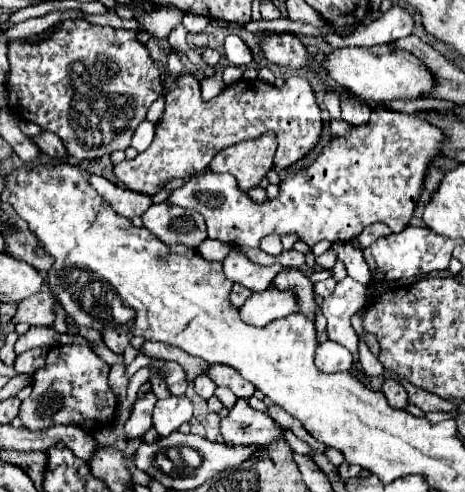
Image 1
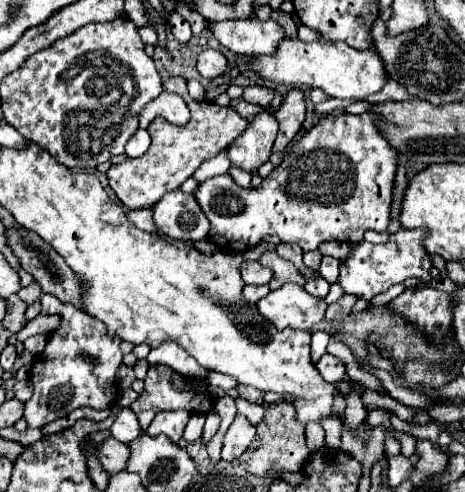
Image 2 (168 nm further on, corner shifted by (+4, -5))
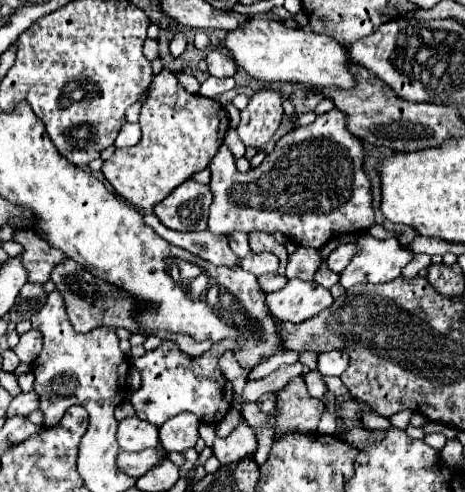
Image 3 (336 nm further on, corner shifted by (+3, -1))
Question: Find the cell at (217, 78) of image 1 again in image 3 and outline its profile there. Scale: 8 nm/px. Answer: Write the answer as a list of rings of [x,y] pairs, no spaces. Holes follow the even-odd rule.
[[[177,73],[177,77],[179,77],[179,83],[187,91],[191,91],[191,93],[197,93],[199,91],[199,81],[195,79],[195,75],[191,75],[191,73]]]

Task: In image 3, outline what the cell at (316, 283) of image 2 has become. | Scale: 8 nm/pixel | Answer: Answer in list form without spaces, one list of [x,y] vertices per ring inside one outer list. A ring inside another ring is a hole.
[[[297,247],[293,255],[289,255],[287,263],[287,277],[289,279],[301,279],[301,281],[313,281],[317,269],[321,265],[321,255],[317,249],[311,247]]]

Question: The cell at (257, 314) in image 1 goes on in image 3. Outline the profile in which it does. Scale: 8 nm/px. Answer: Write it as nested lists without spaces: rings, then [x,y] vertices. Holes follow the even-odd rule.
[[[289,279],[287,285],[267,295],[267,307],[279,321],[301,323],[333,305],[333,297],[319,283]]]

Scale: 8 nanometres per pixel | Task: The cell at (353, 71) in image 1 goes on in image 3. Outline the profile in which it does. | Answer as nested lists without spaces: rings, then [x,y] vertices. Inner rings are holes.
[[[251,17],[251,29],[243,33],[227,33],[225,47],[251,77],[267,83],[303,83],[313,87],[351,89],[357,85],[349,71],[351,57],[347,49],[329,35],[319,35],[303,29],[289,29],[279,19]]]

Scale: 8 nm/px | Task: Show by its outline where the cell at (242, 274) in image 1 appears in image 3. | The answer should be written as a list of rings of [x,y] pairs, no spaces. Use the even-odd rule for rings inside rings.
[[[249,253],[241,261],[241,267],[259,277],[259,275],[265,275],[265,273],[277,273],[279,259],[271,253]]]

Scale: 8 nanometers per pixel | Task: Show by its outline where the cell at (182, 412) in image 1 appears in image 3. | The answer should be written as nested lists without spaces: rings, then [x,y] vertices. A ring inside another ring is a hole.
[[[187,411],[171,417],[171,421],[165,421],[165,425],[159,429],[159,441],[161,447],[171,453],[181,453],[187,447],[193,447],[199,439],[199,419]]]

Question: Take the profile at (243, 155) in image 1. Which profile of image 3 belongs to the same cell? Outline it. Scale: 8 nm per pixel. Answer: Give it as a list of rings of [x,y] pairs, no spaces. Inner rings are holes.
[[[257,91],[241,111],[241,123],[237,125],[239,139],[245,147],[263,149],[279,129],[281,117],[281,95],[275,91]]]

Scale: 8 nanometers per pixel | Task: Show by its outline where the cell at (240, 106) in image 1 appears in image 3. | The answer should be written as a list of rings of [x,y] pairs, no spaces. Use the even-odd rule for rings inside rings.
[[[163,69],[151,83],[139,125],[143,133],[141,141],[129,149],[115,149],[113,157],[103,163],[101,171],[117,195],[141,211],[149,211],[193,173],[211,163],[217,149],[223,145],[229,117],[219,101],[187,93],[177,81],[177,75]]]

